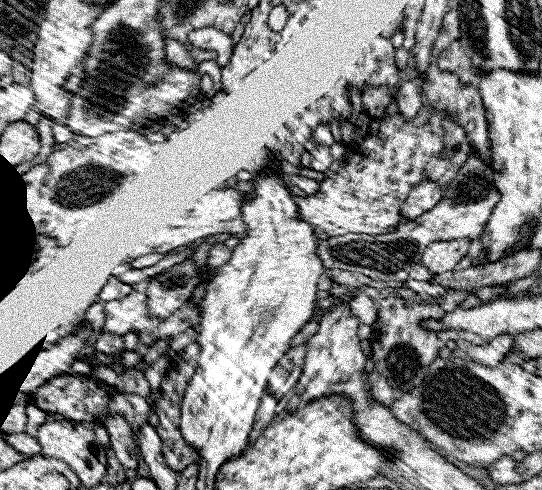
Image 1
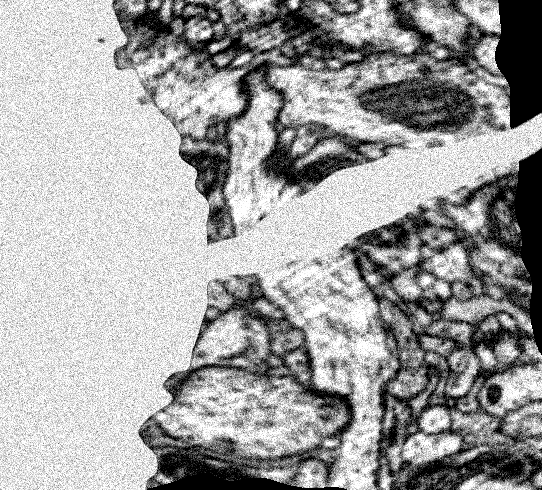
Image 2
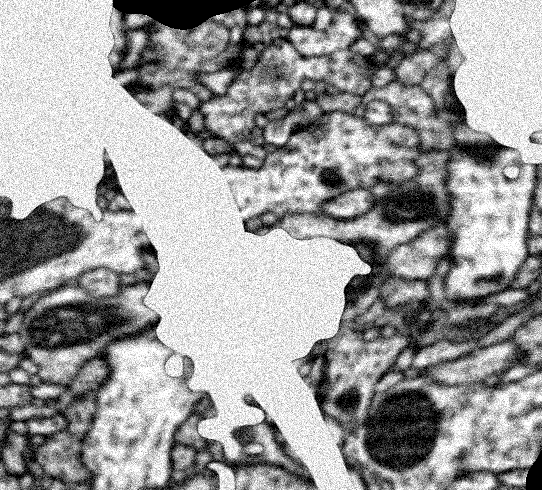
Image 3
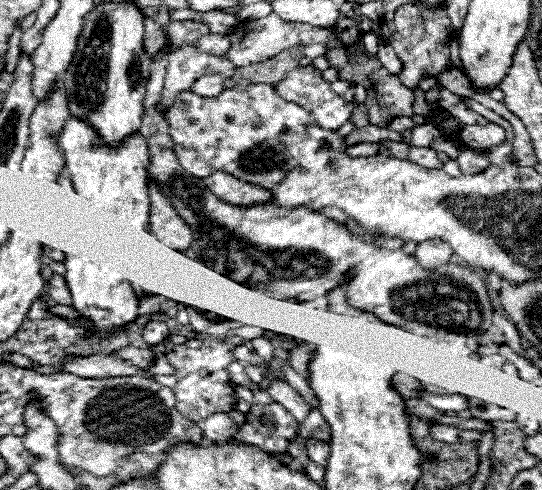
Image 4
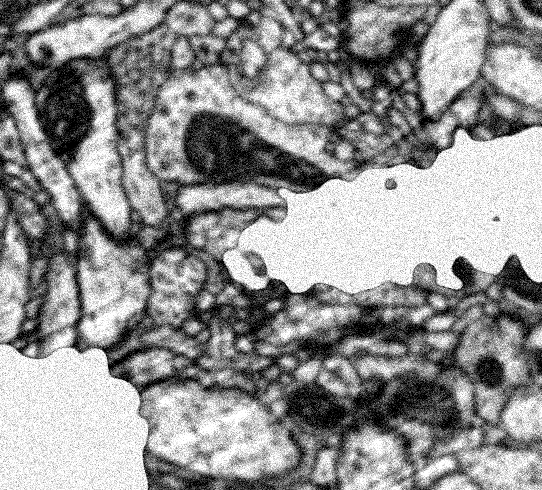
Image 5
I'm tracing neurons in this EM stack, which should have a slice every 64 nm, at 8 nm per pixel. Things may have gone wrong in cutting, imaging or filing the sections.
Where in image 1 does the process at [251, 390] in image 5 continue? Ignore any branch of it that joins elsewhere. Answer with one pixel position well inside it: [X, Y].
[381, 392]

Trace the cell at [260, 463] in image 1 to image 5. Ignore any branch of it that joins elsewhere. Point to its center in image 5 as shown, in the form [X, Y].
[223, 434]

